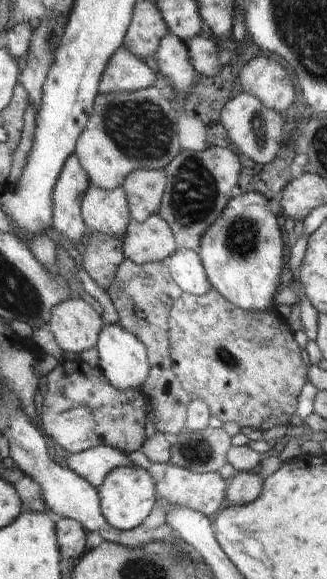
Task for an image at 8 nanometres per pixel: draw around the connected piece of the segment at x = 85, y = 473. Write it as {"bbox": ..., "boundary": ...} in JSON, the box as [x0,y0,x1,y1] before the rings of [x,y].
{"bbox":[67,445,133,489],"boundary":[[[98,445],[86,451],[71,453],[67,459],[67,468],[98,489],[110,470],[129,463],[133,462],[118,448]]]}

